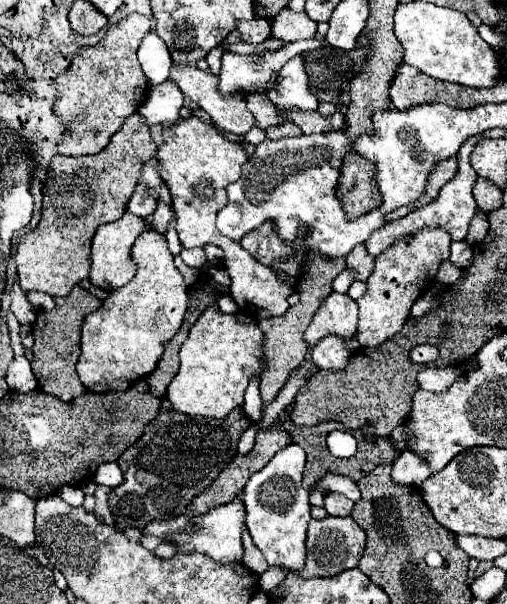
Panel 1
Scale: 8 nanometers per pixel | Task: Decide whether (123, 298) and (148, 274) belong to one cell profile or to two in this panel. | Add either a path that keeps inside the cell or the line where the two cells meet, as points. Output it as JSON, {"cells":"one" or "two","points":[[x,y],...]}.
{"cells":"one","points":[[135,286]]}

